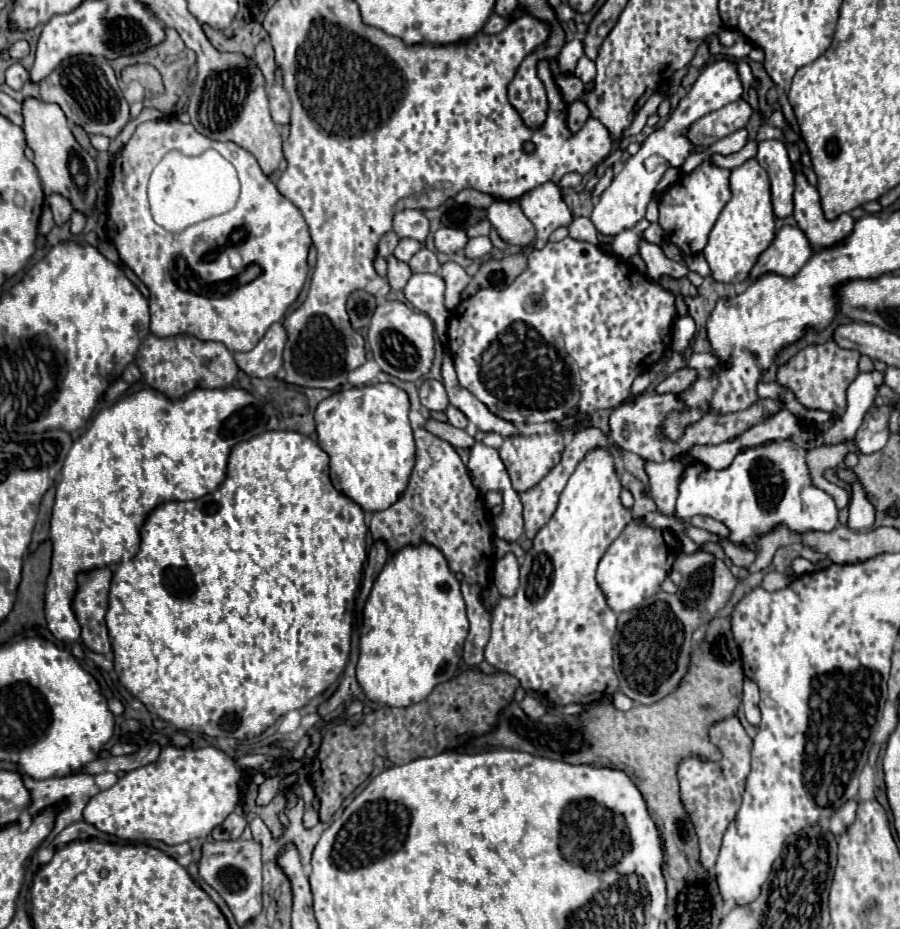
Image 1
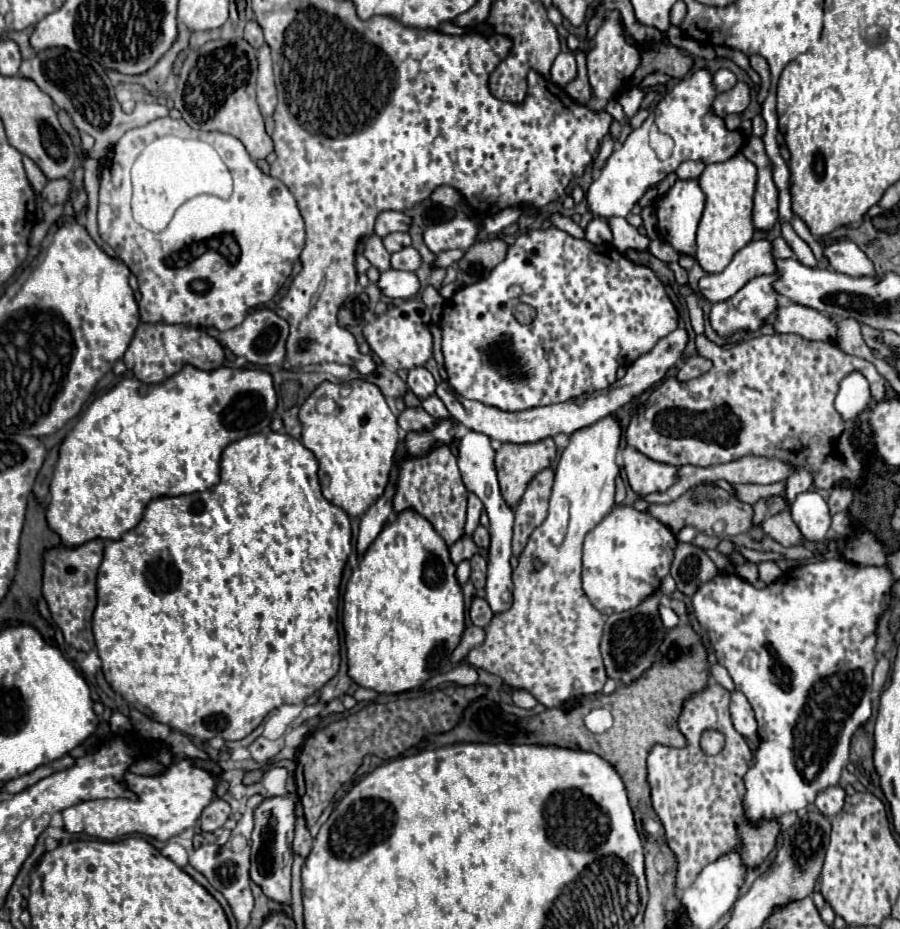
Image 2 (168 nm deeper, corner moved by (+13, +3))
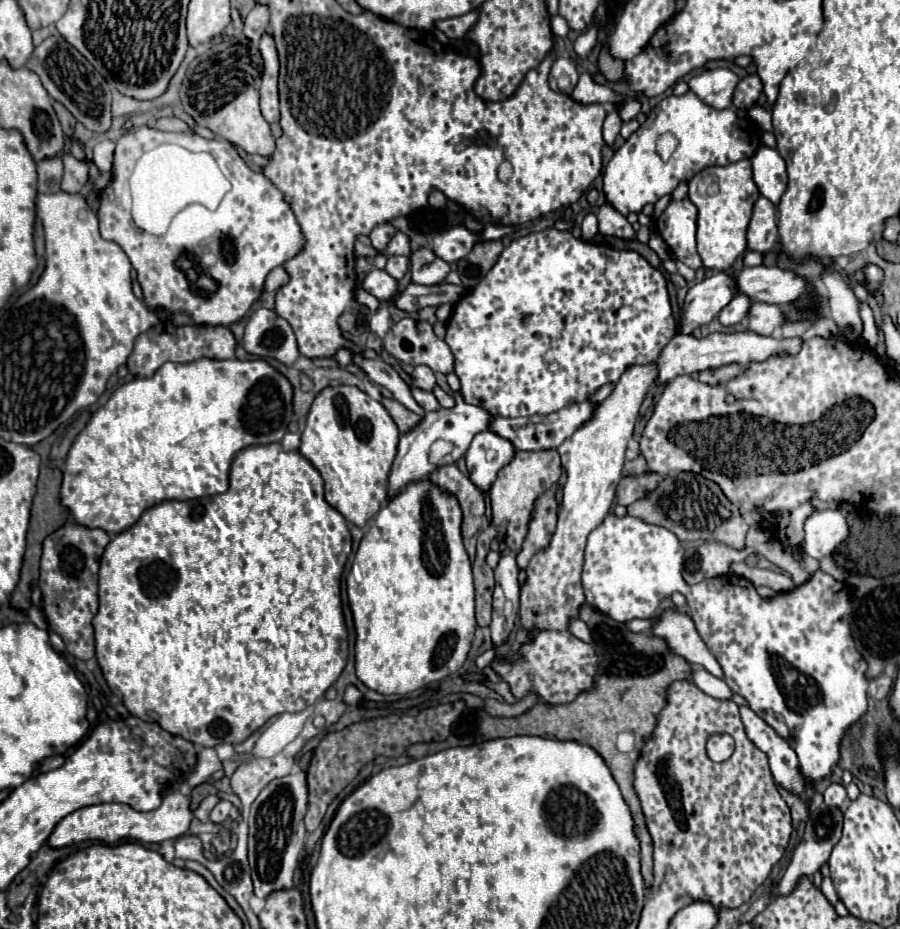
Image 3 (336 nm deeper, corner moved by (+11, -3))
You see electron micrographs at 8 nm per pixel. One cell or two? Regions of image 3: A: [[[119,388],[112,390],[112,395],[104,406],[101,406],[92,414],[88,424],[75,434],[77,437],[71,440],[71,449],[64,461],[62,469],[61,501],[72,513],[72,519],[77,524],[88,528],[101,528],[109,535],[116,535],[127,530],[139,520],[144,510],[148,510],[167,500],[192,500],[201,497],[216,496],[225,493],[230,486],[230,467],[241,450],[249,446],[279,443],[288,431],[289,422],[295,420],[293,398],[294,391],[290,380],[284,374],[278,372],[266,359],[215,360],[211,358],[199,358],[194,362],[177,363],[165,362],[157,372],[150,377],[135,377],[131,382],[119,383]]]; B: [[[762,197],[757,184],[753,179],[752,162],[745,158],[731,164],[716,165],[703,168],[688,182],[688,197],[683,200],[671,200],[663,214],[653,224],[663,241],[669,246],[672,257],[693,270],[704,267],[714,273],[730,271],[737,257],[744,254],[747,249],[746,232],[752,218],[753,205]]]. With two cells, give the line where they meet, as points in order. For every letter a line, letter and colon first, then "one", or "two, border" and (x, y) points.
A: one
B: two, border (688, 197), (697, 210), (695, 248), (703, 266)

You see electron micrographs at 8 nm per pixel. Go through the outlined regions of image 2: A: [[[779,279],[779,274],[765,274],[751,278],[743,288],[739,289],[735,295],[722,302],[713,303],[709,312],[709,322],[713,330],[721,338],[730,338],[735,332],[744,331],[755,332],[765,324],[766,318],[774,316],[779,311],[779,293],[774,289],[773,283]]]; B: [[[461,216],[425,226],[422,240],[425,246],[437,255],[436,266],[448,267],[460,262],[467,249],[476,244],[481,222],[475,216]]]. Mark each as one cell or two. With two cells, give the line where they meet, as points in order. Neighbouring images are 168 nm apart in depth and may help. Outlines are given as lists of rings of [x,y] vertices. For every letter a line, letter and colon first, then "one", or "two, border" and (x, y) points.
A: one
B: two, border (466, 250), (456, 247), (443, 250), (438, 255)

